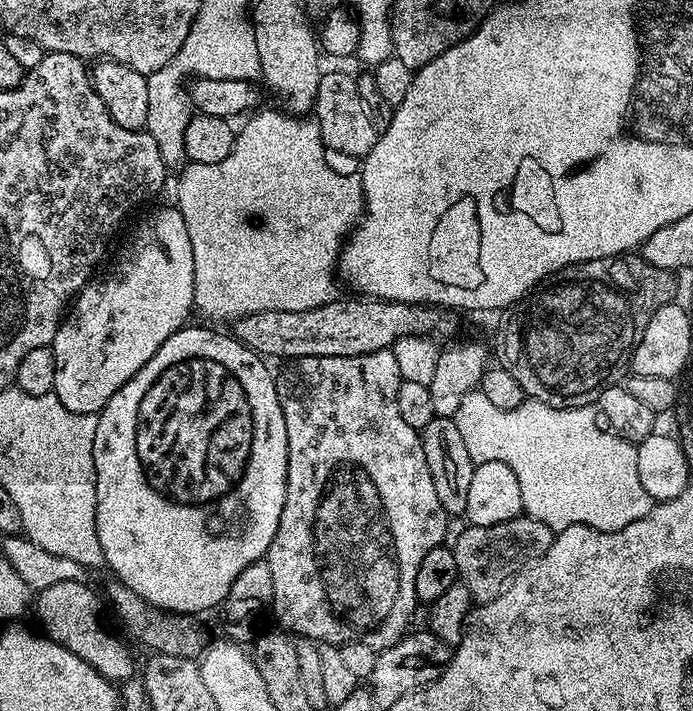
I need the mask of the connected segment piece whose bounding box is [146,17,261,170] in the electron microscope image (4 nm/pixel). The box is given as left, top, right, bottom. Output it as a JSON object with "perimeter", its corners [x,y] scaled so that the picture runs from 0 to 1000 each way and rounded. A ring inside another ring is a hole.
{"perimeter":[[[283,24],[283,39],[274,37],[277,51],[268,48],[268,59],[263,59],[263,70],[251,76],[251,82],[240,93],[214,105],[215,118],[215,166],[211,184],[228,200],[228,211],[234,215],[238,238],[260,239],[267,235],[268,177],[277,170],[280,153],[268,128],[273,110],[297,113],[356,113],[369,115],[377,111],[372,87],[372,59],[364,62],[358,51],[346,51],[346,39],[341,34],[329,34],[329,28],[312,28],[312,34],[289,34]]]}

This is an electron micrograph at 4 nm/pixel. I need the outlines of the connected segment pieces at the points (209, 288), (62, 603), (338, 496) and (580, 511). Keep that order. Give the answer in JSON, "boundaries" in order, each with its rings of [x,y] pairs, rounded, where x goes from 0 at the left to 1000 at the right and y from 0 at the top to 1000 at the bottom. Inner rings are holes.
{"boundaries":[[[[404,155],[397,156],[371,156],[364,160],[371,160],[371,163],[359,162],[351,170],[354,172],[352,181],[349,179],[345,181],[332,217],[320,228],[273,229],[258,243],[258,280],[254,291],[260,294],[263,307],[268,312],[268,325],[274,329],[274,346],[280,346],[280,419],[277,425],[284,440],[289,437],[291,443],[302,444],[306,450],[333,453],[374,439],[453,436],[486,421],[488,411],[485,411],[483,397],[479,395],[479,387],[482,390],[486,387],[491,354],[496,350],[508,322],[519,314],[525,302],[525,263],[519,260],[518,246],[495,248],[494,243],[483,242],[473,232],[473,225],[468,221],[470,210],[468,197],[462,193],[462,179],[449,167],[429,166],[426,162],[411,160]]],[[[121,816],[113,819],[84,819],[78,824],[66,824],[66,830],[51,834],[49,861],[58,871],[56,882],[62,893],[71,895],[78,903],[95,909],[163,959],[185,956],[190,951],[190,923],[185,918],[186,907],[177,899],[160,895],[144,873],[144,844],[133,827],[126,827]],[[63,882],[63,883],[62,883]],[[179,906],[180,907],[179,907]]],[[[564,489],[545,492],[540,498],[517,498],[505,504],[430,504],[408,513],[410,525],[398,529],[398,547],[413,588],[416,617],[416,671],[413,672],[413,706],[407,712],[407,729],[401,734],[401,751],[390,762],[384,783],[390,807],[395,812],[395,841],[391,865],[405,885],[433,897],[455,900],[462,906],[502,906],[506,900],[528,903],[528,909],[553,914],[569,909],[590,887],[595,859],[603,855],[597,813],[603,813],[603,796],[620,774],[642,764],[649,727],[632,706],[626,691],[626,672],[620,672],[620,655],[615,655],[615,633],[606,620],[608,609],[580,588],[574,574],[577,549],[577,511]]],[[[688,549],[667,563],[655,589],[683,654],[730,650],[753,684],[756,720],[794,740],[798,750],[830,737],[844,737],[859,748],[890,748],[909,740],[909,734],[921,734],[941,714],[941,698],[932,695],[932,684],[924,677],[919,626],[906,624],[877,606],[853,572],[801,574],[762,560],[742,577],[719,577],[701,554]]]]}

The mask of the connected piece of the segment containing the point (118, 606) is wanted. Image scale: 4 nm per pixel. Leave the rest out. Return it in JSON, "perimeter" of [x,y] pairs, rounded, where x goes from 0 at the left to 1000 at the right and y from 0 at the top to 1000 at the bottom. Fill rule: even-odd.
{"perimeter":[[[162,819],[156,827],[156,844],[167,859],[176,882],[185,887],[186,902],[198,900],[219,920],[251,920],[251,925],[274,925],[283,928],[294,921],[302,904],[300,889],[287,878],[284,868],[277,864],[242,861],[238,855],[224,855],[214,850],[193,830],[172,819]]]}

